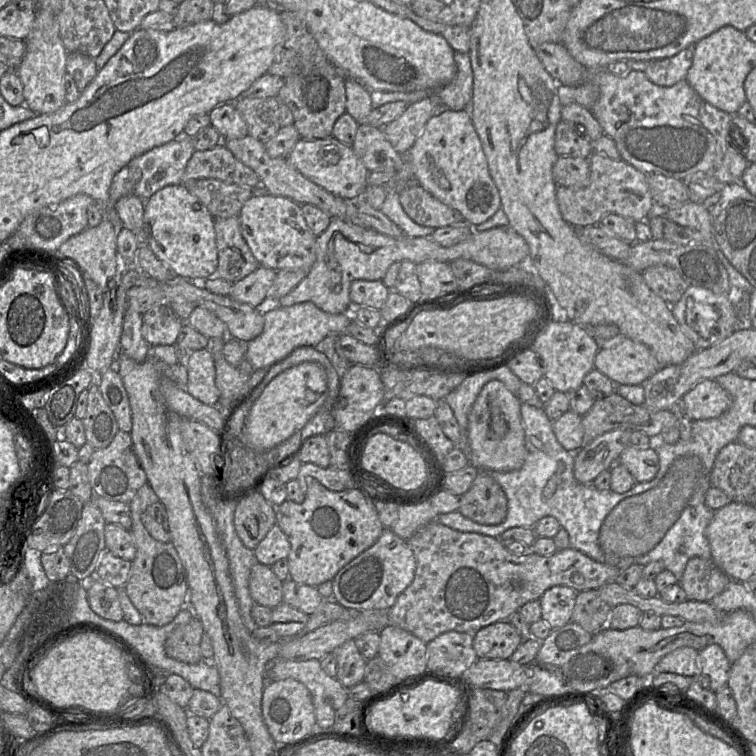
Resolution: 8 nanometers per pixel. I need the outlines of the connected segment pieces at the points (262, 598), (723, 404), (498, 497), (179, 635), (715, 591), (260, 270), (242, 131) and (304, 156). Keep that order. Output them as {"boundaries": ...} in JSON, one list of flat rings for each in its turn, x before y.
{"boundaries":[[[257,563,251,569,249,593,254,604,275,608,283,602,283,582,274,574,270,566]],[[716,380,699,382,681,400,683,415,690,420,717,418,731,404,730,394]],[[479,470,469,490,460,496,460,512,481,525,498,525,507,516,507,497,500,485,484,470]],[[193,617,188,623,178,626,165,641,168,657,186,664,196,664,203,658,200,642,204,634,201,621]],[[693,557,687,562,678,584,688,600,709,602,723,592,730,581,734,580,719,569,712,559]],[[259,266,254,272,232,285,229,297,254,308,268,304,267,293,271,288,276,271]],[[234,103,219,105,209,112,211,126,223,139,240,139,248,135,248,127]],[[332,136,313,140,300,138,287,160,308,180,342,199,358,200,368,187,369,171,365,165,352,147,346,146]]]}

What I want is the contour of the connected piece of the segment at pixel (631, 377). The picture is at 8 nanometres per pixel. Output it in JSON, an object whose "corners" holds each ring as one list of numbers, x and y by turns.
{"corners":[[625,338,612,346,600,347,594,360,594,369,599,370,616,385,643,385,660,368,657,359,648,346,629,338]]}

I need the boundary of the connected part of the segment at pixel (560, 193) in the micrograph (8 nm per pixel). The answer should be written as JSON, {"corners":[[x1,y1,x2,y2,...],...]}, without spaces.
{"corners":[[592,153,588,158,590,164,590,178,588,185,580,188,565,187,557,185,556,198,558,207,563,219,575,228,599,225,603,217,608,214,617,214,634,222,644,221,648,218,648,213,654,204,645,173,637,170,626,161,613,160,609,157]]}

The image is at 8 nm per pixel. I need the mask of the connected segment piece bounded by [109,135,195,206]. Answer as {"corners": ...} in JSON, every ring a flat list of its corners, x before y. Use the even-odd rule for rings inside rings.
{"corners":[[182,136,136,156,113,177,109,190,110,204,123,196,135,195,146,202,154,193,168,185,184,184,186,165,195,152,192,137]]}

